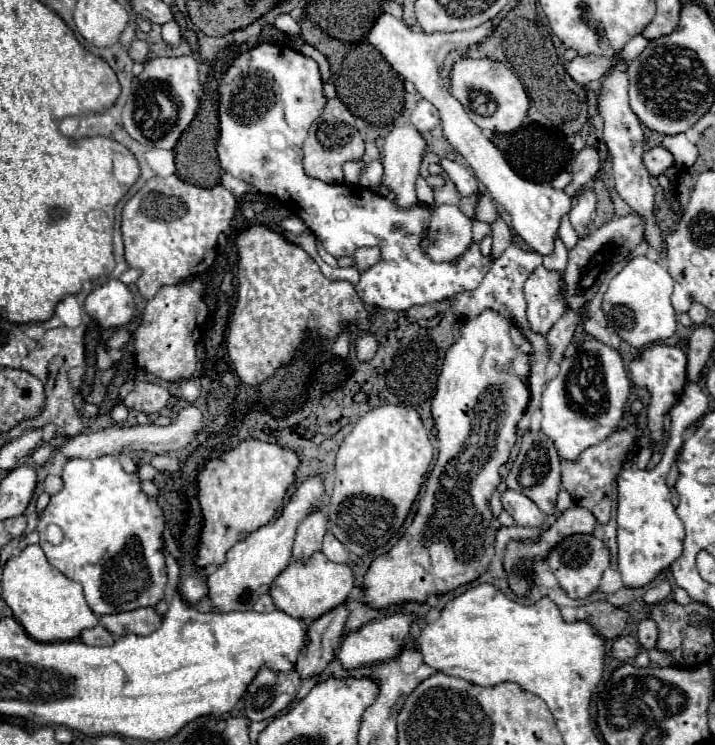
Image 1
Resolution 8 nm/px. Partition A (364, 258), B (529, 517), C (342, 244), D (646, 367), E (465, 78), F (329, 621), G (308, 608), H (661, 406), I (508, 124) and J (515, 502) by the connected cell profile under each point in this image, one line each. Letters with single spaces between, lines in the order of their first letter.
A
B J
C
D H
E I
F
G

